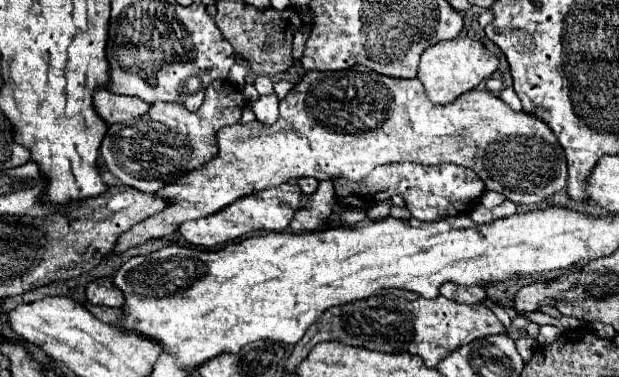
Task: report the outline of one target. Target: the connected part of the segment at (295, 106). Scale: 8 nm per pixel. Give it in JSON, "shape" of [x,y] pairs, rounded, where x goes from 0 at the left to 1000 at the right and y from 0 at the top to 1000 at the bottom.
{"shape":[[[574,172],[567,183],[557,183],[557,188],[528,188],[528,194],[512,194],[512,188],[499,188],[493,194],[483,220],[470,236],[470,247],[451,268],[451,316],[441,326],[441,332],[422,332],[415,321],[409,326],[399,326],[399,332],[373,332],[373,337],[360,337],[354,353],[351,353],[351,374],[354,374],[354,406],[347,422],[341,422],[338,432],[331,432],[325,448],[315,448],[309,459],[302,459],[299,469],[289,469],[286,480],[279,480],[279,491],[267,491],[267,501],[257,501],[250,517],[254,523],[263,523],[267,533],[273,533],[273,549],[267,549],[260,565],[254,570],[244,570],[237,576],[234,586],[215,597],[215,607],[208,607],[208,618],[199,618],[192,634],[189,634],[189,650],[183,655],[183,671],[199,671],[212,655],[221,655],[221,650],[231,650],[237,639],[247,639],[247,634],[267,634],[273,629],[279,613],[289,607],[292,592],[305,586],[305,581],[321,581],[321,576],[338,576],[357,554],[363,554],[367,544],[380,538],[383,528],[389,523],[399,523],[399,517],[409,517],[409,512],[418,512],[425,501],[435,501],[435,496],[451,496],[454,485],[464,485],[467,475],[483,475],[483,469],[509,469],[509,475],[535,475],[535,469],[561,469],[567,480],[583,480],[586,469],[593,469],[606,443],[612,438],[625,438],[625,432],[677,432],[677,438],[709,438],[709,432],[738,432],[738,438],[748,438],[748,443],[758,443],[764,448],[787,491],[790,507],[803,507],[803,512],[813,512],[822,533],[829,533],[832,544],[868,544],[874,538],[877,528],[890,523],[893,512],[906,507],[913,491],[916,491],[916,422],[913,422],[913,401],[906,395],[900,363],[893,358],[893,347],[868,310],[868,305],[858,305],[858,300],[848,300],[848,294],[829,294],[819,273],[813,273],[803,252],[796,252],[793,241],[780,241],[780,236],[764,236],[761,247],[751,247],[748,257],[742,257],[738,268],[732,273],[722,273],[722,279],[703,279],[696,273],[690,257],[687,257],[687,236],[680,225],[677,210],[635,210],[635,204],[619,204],[606,188],[596,188],[593,178],[586,172]]]}

